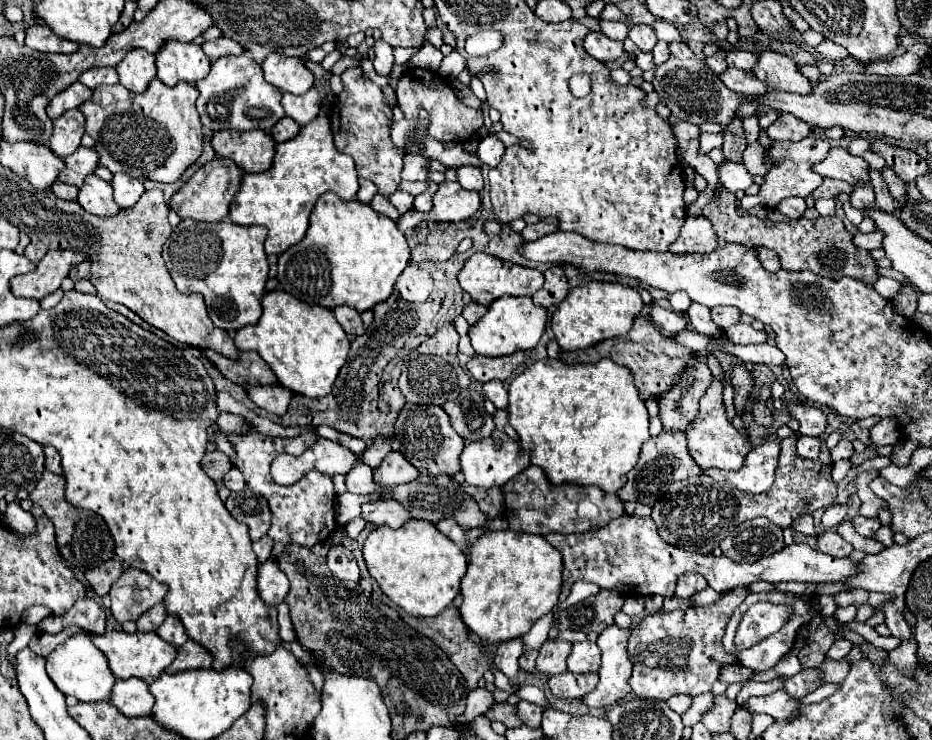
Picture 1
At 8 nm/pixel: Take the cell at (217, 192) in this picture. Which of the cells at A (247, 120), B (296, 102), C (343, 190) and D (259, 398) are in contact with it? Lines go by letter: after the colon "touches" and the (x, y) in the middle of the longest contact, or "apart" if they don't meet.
A: apart
B: apart
C: touches (234, 195)
D: apart

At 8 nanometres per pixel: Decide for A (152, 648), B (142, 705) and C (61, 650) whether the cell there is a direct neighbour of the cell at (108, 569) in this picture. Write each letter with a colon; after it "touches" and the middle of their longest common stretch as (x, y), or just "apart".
A: apart
B: apart
C: apart

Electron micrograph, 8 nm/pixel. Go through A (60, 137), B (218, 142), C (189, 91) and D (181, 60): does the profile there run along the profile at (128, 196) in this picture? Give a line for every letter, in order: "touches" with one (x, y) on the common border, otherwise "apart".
A: apart
B: apart
C: touches (129, 176)
D: apart

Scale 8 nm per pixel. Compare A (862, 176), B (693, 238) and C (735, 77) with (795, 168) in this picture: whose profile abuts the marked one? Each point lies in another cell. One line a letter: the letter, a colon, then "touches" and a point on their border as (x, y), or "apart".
A: touches (819, 162)
B: apart
C: apart

